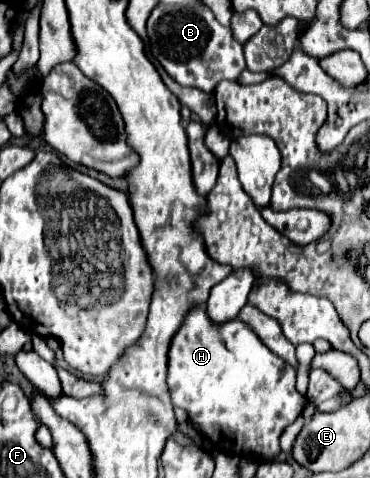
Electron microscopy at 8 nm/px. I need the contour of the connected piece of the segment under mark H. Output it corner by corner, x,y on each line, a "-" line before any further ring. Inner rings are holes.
204,308
186,316
170,344
168,388
172,404
184,408
200,434
226,454
250,454
264,462
280,454
282,432
306,406
306,398
296,392
294,380
296,370
272,354
242,320
216,326

